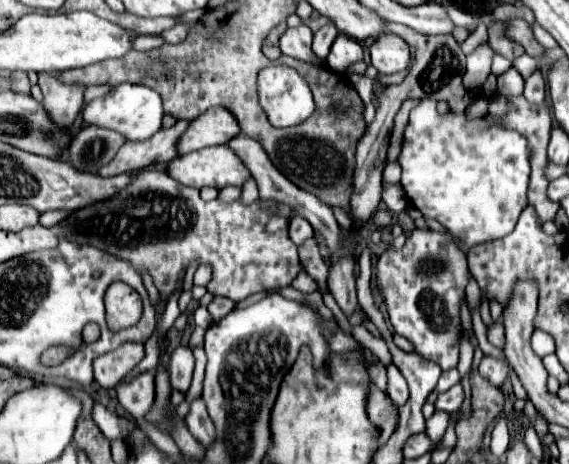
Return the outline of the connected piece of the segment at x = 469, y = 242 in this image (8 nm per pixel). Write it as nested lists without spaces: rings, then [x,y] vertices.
[[[420,101],[410,111],[410,121],[404,131],[406,145],[400,155],[402,165],[402,187],[406,191],[408,201],[420,209],[424,217],[436,219],[446,231],[458,237],[466,247],[474,247],[478,243],[486,243],[492,239],[500,239],[508,235],[528,205],[528,143],[518,131],[508,131],[490,123],[486,117],[466,121],[464,113],[448,113],[438,115],[434,103]]]

